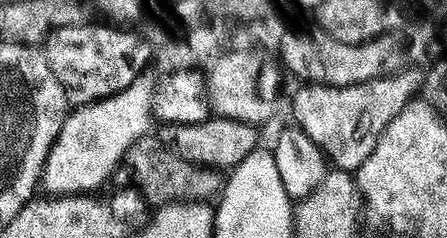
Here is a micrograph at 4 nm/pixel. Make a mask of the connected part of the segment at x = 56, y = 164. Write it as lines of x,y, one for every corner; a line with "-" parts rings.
145,74
124,92
93,104
73,107
44,163
43,191
45,188
49,197
95,193
95,182
88,180
88,156
92,160
101,160
108,176
115,173
130,146
149,135
151,128
148,127
154,124
152,99
156,96
157,83
157,77

